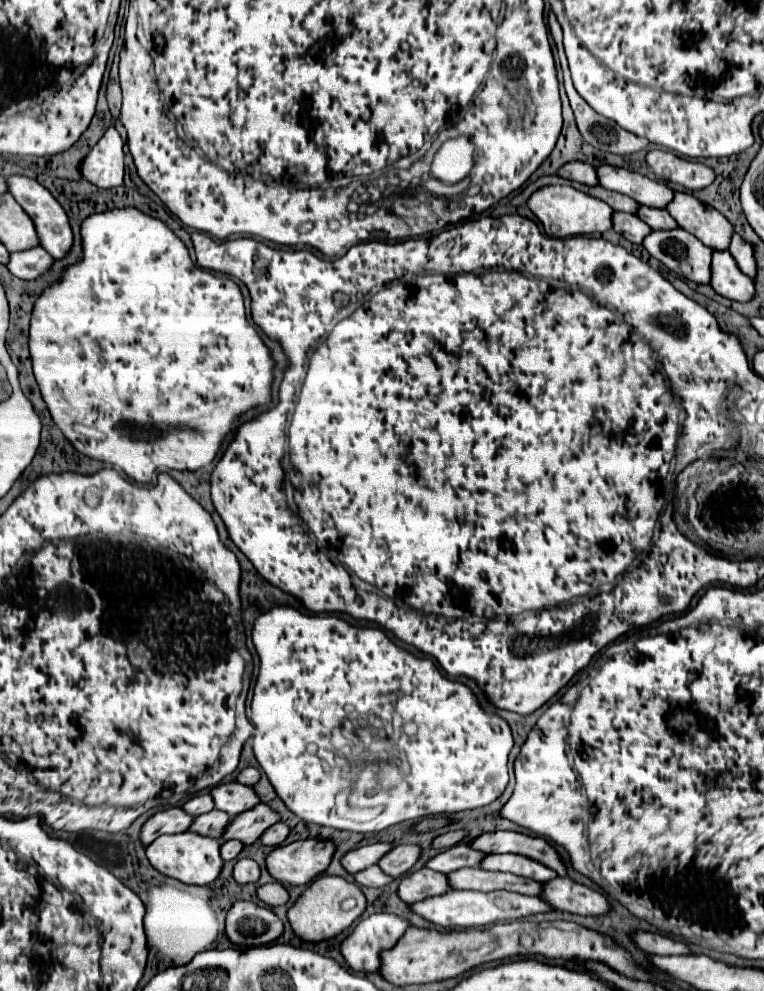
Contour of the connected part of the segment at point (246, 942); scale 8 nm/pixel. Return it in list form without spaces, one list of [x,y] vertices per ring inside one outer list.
[[[235,902],[227,912],[225,934],[235,946],[263,946],[279,938],[283,922],[255,902]]]

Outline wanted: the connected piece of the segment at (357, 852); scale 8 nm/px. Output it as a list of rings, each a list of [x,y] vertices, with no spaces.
[[[367,844],[367,846],[361,846],[361,848],[355,848],[351,852],[347,852],[343,858],[341,858],[341,866],[349,872],[349,874],[355,874],[355,872],[361,872],[373,864],[377,864],[377,860],[391,848],[391,844]]]

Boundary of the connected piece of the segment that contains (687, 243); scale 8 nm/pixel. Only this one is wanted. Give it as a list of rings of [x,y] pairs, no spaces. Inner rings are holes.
[[[673,228],[671,232],[651,232],[643,240],[643,248],[671,272],[697,284],[709,284],[711,248],[705,248],[705,244],[683,228]]]

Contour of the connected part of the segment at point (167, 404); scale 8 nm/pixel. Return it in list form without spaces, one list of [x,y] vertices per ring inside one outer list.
[[[133,206],[91,214],[81,224],[81,238],[83,256],[75,264],[69,264],[61,278],[41,292],[41,296],[35,300],[31,314],[29,354],[33,360],[33,374],[53,422],[81,454],[111,464],[117,470],[123,470],[131,480],[139,484],[149,484],[153,474],[161,470],[195,472],[209,466],[215,460],[221,442],[229,434],[233,422],[245,412],[271,402],[275,360],[255,326],[245,318],[245,302],[241,288],[225,274],[217,276],[209,270],[195,266],[189,258],[185,244],[159,218],[143,214]]]

